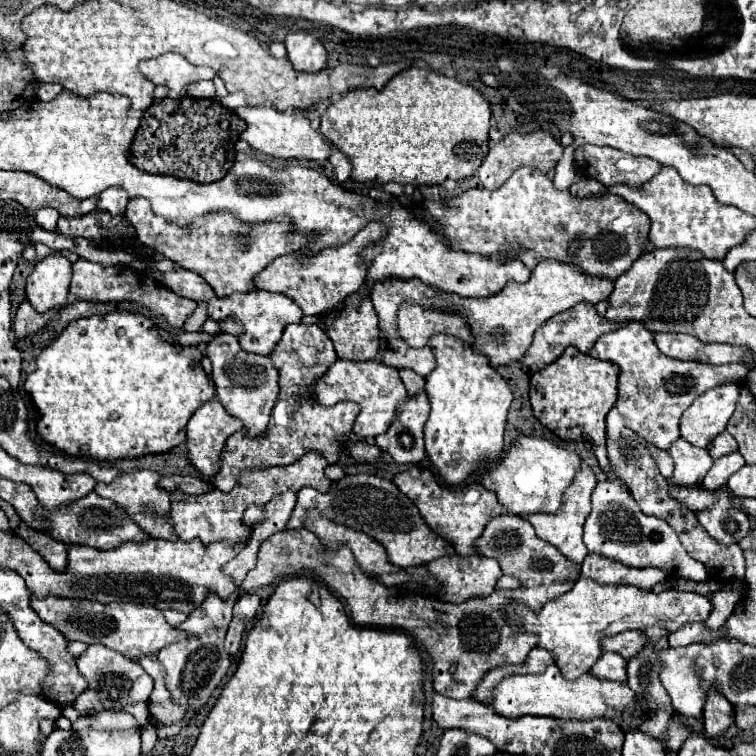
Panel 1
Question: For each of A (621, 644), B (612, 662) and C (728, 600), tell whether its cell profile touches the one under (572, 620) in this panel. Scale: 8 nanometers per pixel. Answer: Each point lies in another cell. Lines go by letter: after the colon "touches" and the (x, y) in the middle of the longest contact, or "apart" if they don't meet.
A: touches (617, 634)
B: touches (596, 662)
C: touches (711, 609)

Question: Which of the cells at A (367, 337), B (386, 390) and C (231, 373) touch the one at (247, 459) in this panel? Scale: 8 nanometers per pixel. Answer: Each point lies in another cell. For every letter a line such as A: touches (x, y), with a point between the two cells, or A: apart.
A: touches (332, 344)
B: touches (338, 402)
C: touches (273, 405)

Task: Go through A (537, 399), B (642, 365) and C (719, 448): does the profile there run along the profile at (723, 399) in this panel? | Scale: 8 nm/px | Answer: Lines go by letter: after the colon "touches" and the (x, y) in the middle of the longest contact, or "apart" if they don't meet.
A: apart
B: touches (696, 398)
C: touches (715, 436)

